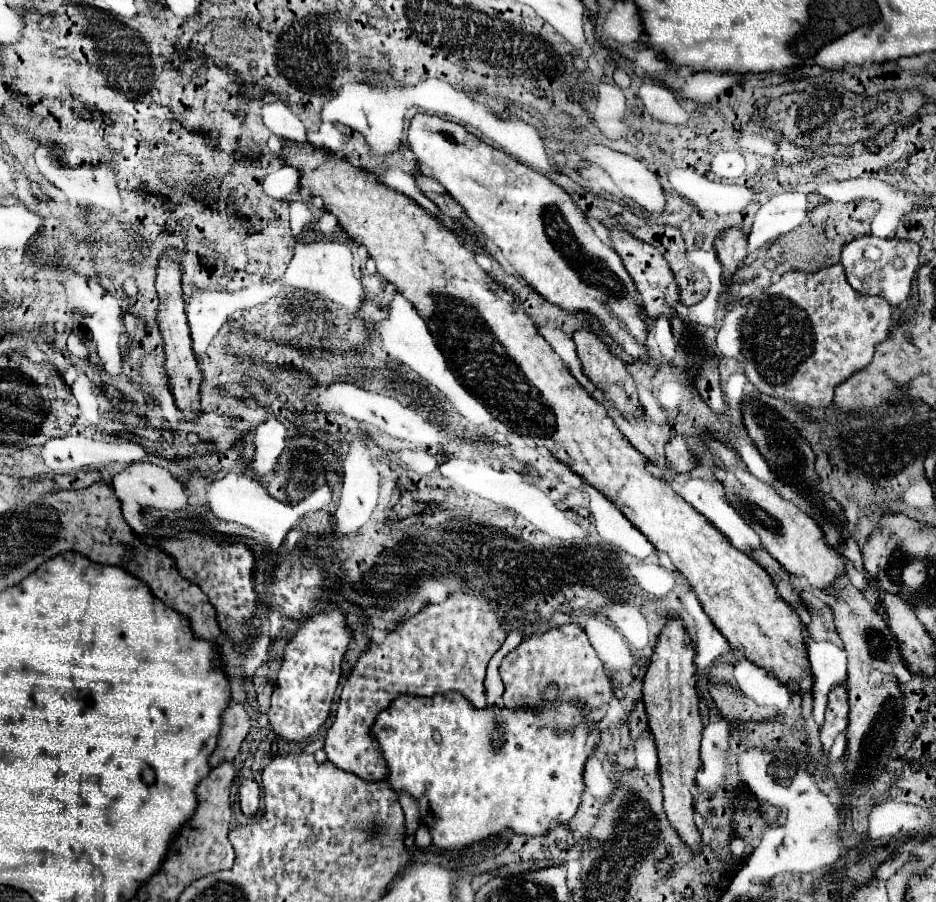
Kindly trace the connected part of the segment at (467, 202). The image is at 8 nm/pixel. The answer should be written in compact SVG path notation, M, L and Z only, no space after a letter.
M416 114L410 122L408 142L416 160L430 168L430 172L446 188L446 192L464 208L468 218L500 248L502 256L518 274L522 274L534 286L538 294L570 314L586 312L590 316L596 316L596 320L602 324L604 334L608 334L628 356L632 356L636 362L650 360L646 348L646 322L642 320L642 298L636 292L636 286L624 264L620 264L622 260L616 250L604 246L604 242L586 222L584 212L564 192L564 188L548 180L544 174L534 172L522 162L510 158L502 150L484 144L460 124L448 122L440 116Z

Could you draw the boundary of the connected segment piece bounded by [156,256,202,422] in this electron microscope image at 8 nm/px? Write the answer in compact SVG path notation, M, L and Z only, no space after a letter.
M160 258L158 276L156 276L156 290L160 294L160 310L158 310L158 324L164 336L164 350L166 350L166 372L168 372L168 386L176 400L176 406L182 410L184 420L192 420L200 412L200 380L202 374L198 370L194 352L192 352L192 338L188 320L184 314L184 300L180 288L180 266L170 258Z

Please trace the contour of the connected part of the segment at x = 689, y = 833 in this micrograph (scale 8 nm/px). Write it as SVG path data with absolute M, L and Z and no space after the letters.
M668 618L666 626L660 630L658 634L658 642L644 678L644 704L646 704L646 712L648 712L648 726L650 732L654 736L656 748L658 748L658 774L660 774L660 782L662 782L662 794L664 794L664 810L666 816L670 820L670 824L676 828L676 832L680 834L680 838L694 850L698 852L700 848L700 834L698 828L694 824L694 798L692 798L692 784L696 778L696 772L700 768L700 740L702 740L702 722L700 722L700 708L698 708L698 692L696 692L696 680L694 680L694 648L692 648L692 640L684 628L684 620L682 618Z

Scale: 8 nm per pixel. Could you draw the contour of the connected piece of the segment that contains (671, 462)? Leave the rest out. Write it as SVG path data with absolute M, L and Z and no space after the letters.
M684 436L672 438L672 442L666 446L666 460L668 460L668 468L674 472L688 472L694 468L694 460L688 452L688 444Z

